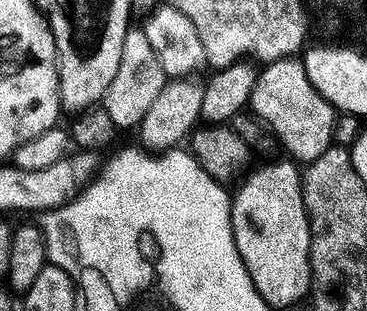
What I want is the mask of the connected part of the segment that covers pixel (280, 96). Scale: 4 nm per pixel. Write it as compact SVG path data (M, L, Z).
M299 57L267 63L257 73L250 103L251 113L265 123L273 139L288 149L287 157L300 164L318 160L322 152L334 145L338 112L310 82Z

